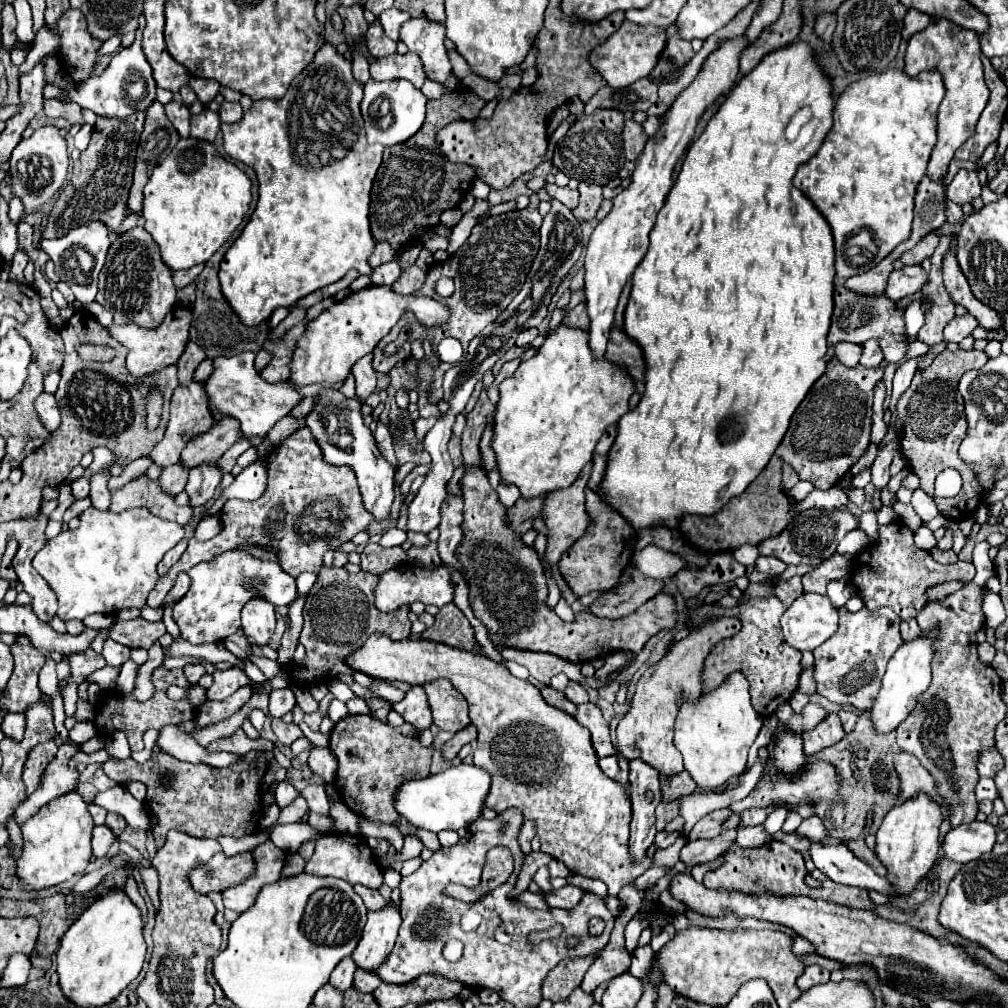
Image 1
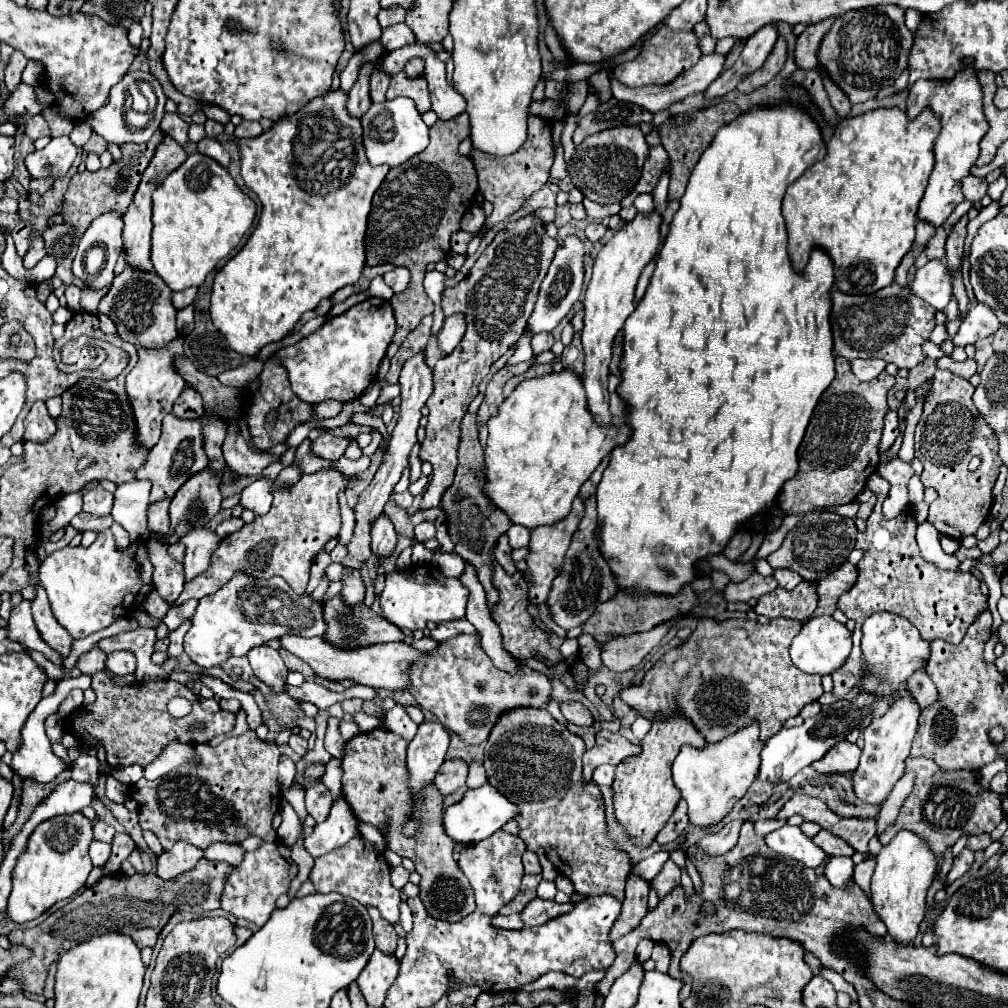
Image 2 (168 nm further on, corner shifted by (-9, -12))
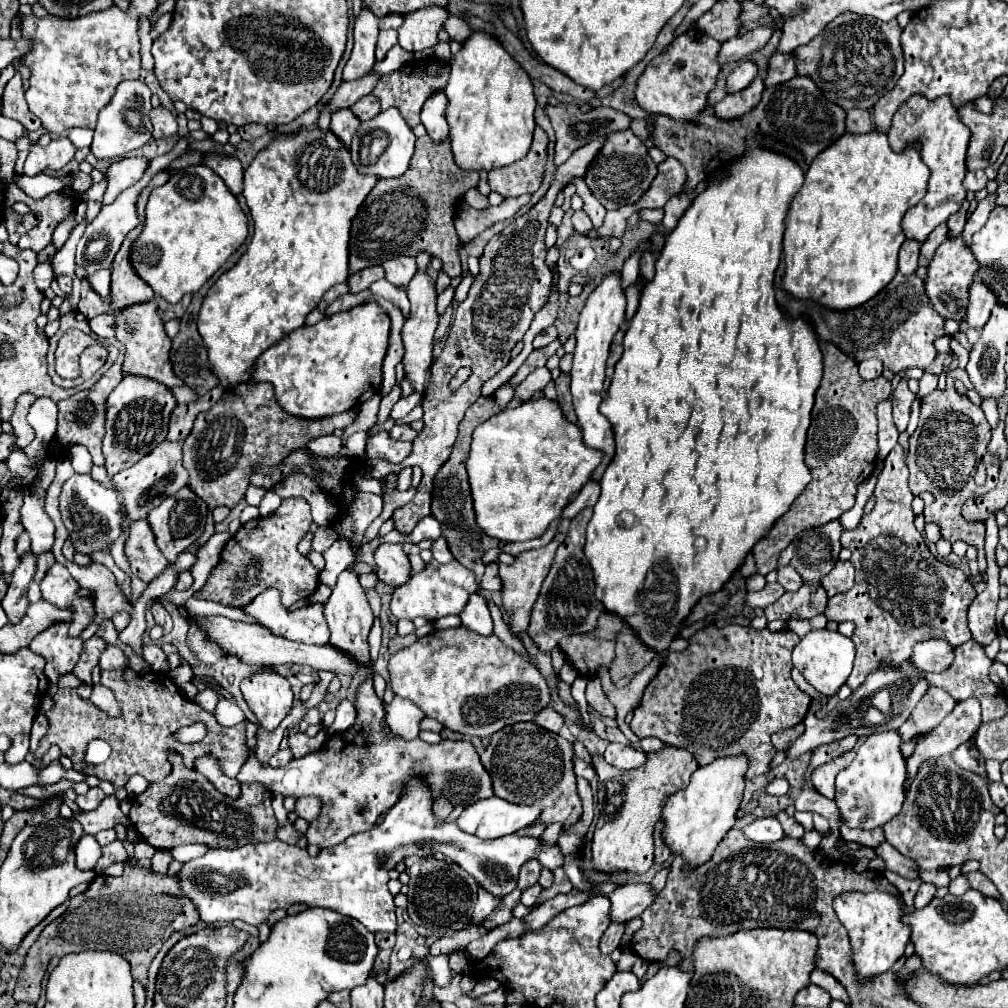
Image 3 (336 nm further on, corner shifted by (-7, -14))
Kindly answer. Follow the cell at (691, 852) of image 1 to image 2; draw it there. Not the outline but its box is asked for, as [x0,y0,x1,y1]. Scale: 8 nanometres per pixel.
[650,860,682,898]

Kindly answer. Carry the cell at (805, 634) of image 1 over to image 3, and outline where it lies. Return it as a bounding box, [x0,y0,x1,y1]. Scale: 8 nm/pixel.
[792,628,854,698]

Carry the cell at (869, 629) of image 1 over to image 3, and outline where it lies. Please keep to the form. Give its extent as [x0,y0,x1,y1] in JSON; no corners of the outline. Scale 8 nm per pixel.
[910,640,954,672]

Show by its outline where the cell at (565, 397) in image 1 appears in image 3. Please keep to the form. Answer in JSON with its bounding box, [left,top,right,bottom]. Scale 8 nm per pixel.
[466,400,602,542]

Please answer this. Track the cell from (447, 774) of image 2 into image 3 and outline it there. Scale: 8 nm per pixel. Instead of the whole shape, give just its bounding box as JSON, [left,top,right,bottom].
[432,796,452,820]

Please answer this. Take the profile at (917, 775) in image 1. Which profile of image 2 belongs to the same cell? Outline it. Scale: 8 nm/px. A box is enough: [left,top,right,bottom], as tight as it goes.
[878,758,1004,862]

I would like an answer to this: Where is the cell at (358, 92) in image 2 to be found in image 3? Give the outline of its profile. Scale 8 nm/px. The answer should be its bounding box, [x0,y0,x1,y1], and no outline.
[330,110,360,148]

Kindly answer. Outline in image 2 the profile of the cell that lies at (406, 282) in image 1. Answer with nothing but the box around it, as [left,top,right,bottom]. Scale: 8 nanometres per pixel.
[366,114,478,358]

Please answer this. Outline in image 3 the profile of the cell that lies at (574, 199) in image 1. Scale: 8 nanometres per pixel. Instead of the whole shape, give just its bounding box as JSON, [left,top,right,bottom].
[572,210,594,236]

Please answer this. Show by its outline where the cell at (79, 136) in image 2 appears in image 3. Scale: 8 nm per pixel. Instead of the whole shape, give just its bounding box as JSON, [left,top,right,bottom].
[68,128,92,148]

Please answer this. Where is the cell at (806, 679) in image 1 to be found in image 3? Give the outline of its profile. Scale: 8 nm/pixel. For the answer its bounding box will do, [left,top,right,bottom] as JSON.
[824,444,976,690]

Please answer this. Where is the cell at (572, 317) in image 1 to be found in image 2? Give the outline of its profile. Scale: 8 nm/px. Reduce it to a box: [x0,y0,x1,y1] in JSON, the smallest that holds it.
[562,332,584,374]

